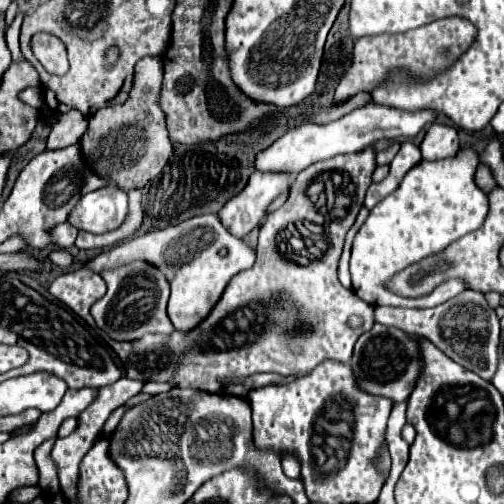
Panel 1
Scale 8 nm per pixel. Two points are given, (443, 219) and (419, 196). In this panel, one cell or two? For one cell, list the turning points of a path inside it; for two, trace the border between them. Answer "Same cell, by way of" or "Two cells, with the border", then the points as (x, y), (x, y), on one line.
Same cell, by way of (429, 202)

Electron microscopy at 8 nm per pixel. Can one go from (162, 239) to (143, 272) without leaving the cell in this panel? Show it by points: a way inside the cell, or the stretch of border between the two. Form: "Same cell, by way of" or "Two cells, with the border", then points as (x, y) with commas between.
Two cells, with the border (104, 270), (124, 266), (133, 260), (144, 260), (151, 263), (153, 266), (161, 269), (168, 278), (171, 293), (167, 304)

